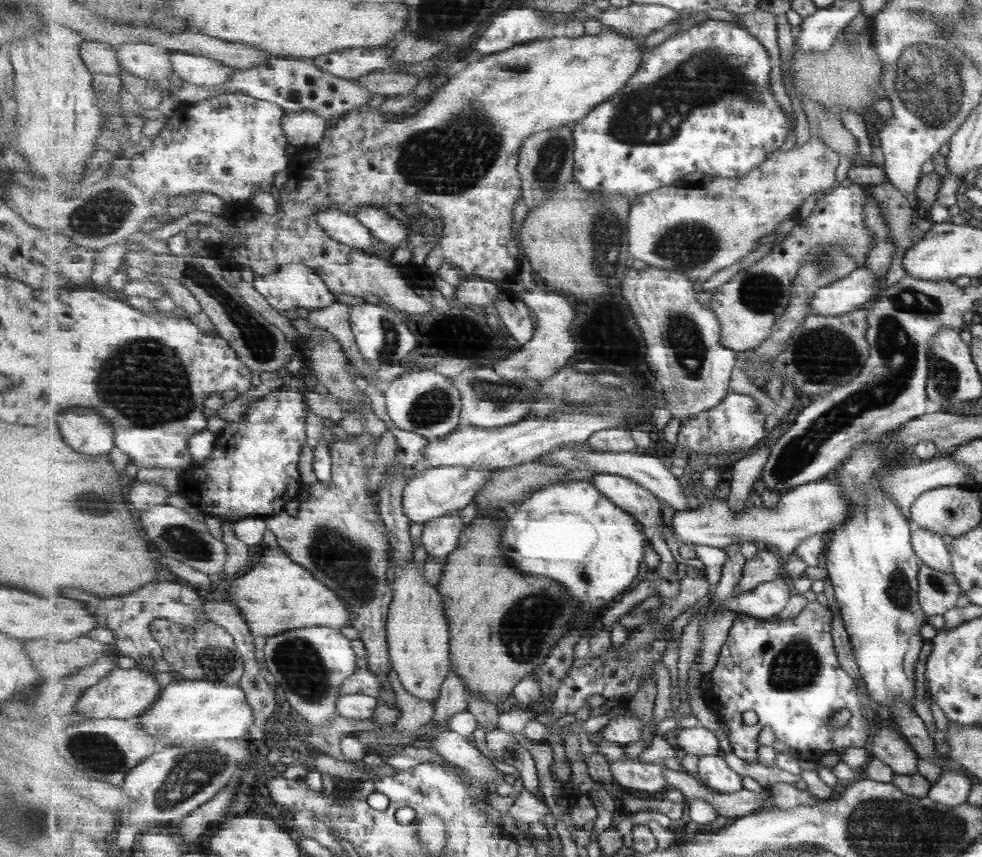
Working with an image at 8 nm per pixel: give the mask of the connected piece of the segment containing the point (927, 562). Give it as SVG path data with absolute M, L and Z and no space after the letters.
M913 527L910 534L911 545L922 566L930 567L931 570L937 570L941 574L951 575L949 552L940 536L916 527Z

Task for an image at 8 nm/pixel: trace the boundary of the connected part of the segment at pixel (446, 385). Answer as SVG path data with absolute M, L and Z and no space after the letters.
M431 371L404 372L386 385L386 412L392 421L407 432L415 432L431 442L455 432L462 424L462 394L452 379Z

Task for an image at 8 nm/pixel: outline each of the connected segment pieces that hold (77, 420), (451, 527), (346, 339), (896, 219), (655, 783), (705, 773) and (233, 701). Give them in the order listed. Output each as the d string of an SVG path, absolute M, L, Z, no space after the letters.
M71 408L59 416L57 423L66 443L79 454L107 455L116 446L111 421L91 408Z
M461 511L427 522L424 525L420 544L428 554L428 558L435 559L445 567L450 555L458 550L460 537L466 525L461 520Z
M336 302L331 306L327 306L327 308L310 310L307 318L298 317L297 319L291 320L291 324L299 330L299 334L301 334L303 339L305 337L309 338L310 332L316 326L321 326L325 330L329 330L338 339L339 344L341 344L343 350L357 370L364 373L371 373L376 370L366 364L365 357L359 352L356 341L352 339L351 313L351 305Z
M889 181L878 185L867 185L867 192L878 204L882 219L887 225L891 240L898 246L900 255L912 246L911 207L904 194L899 192Z
M626 757L609 761L613 779L627 791L659 792L667 790L665 768L663 761L642 763L639 759Z
M722 754L700 757L697 776L701 782L717 792L731 794L743 790L742 776L735 773Z
M205 679L199 682L172 682L164 687L158 694L157 702L139 717L137 723L154 738L156 752L160 752L169 746L183 746L191 742L244 741L249 726L254 726L254 714L245 691L239 685Z

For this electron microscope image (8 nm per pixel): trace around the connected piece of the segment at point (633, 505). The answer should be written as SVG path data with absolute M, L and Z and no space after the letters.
M599 473L589 478L617 507L635 516L639 525L649 530L649 536L661 534L663 526L661 504L649 490L631 478L621 475Z

